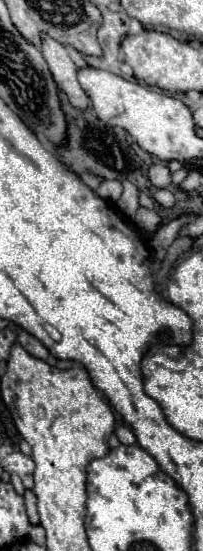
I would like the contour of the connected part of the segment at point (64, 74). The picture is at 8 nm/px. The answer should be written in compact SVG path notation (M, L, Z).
M43 35L43 45L41 45L41 53L45 51L45 61L51 69L51 75L59 87L59 91L63 91L69 99L69 103L79 109L79 111L85 111L89 107L89 97L87 93L81 89L79 81L77 81L77 65L71 61L67 49L53 41L49 35Z

